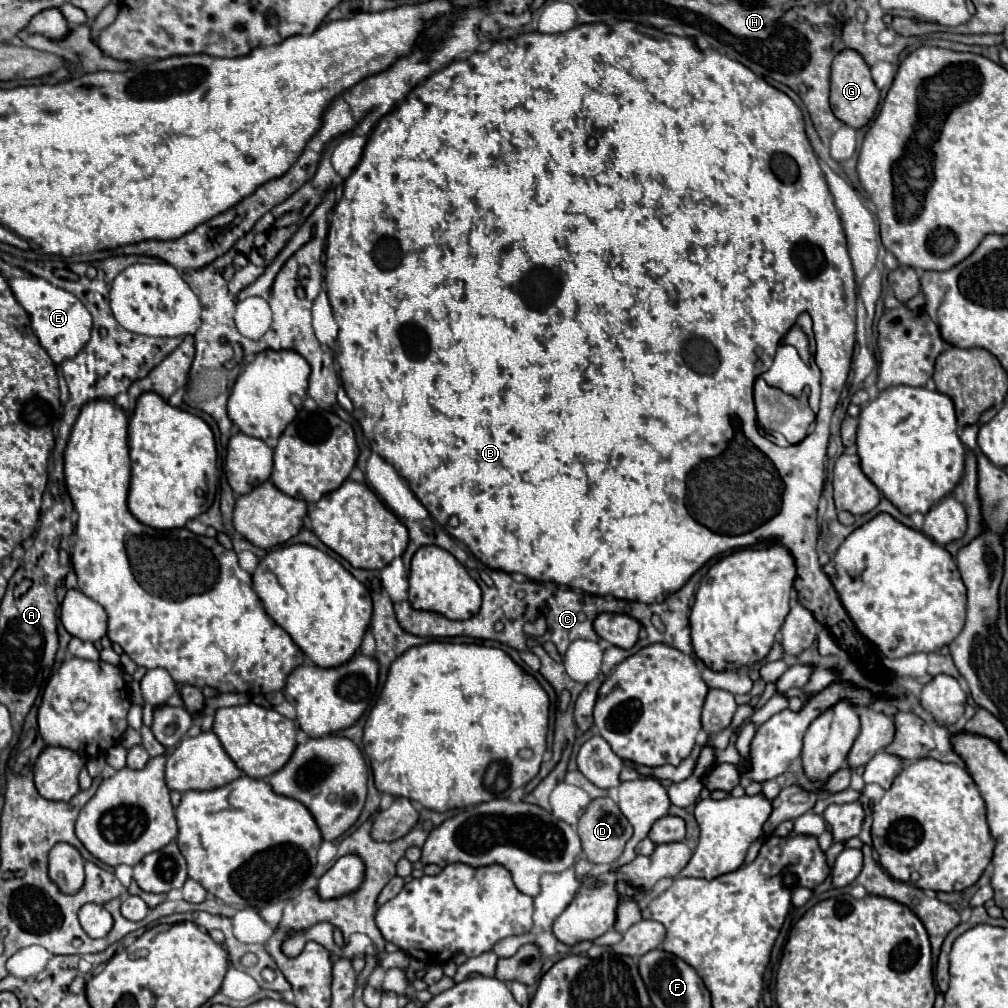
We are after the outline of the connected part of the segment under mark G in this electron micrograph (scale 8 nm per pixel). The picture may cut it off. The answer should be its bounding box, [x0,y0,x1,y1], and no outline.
[831,50,879,128]

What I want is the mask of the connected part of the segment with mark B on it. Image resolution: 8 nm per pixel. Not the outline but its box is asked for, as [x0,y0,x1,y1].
[324,22,899,688]

